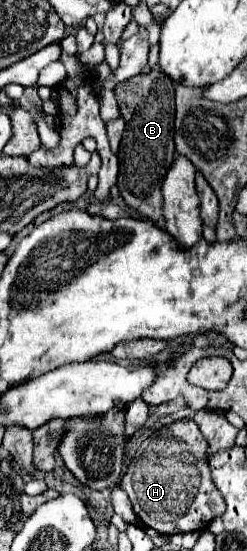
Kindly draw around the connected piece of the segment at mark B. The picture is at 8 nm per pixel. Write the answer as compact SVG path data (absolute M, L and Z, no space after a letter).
M151 69L149 73L135 75L131 79L125 79L115 85L115 97L121 107L121 115L127 121L125 133L119 147L119 179L117 187L121 191L121 197L125 203L143 213L147 219L151 219L157 225L165 225L161 207L161 181L165 177L165 171L169 169L173 155L175 155L175 143L173 143L173 117L175 117L175 89L169 75L165 75L161 69Z

